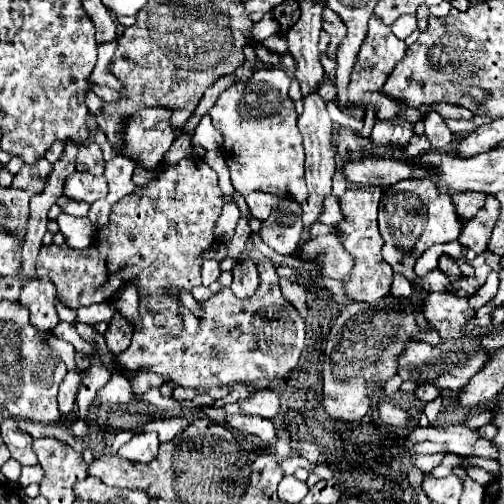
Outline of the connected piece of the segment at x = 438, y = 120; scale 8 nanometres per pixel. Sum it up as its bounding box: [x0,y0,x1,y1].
[424,111,454,149]

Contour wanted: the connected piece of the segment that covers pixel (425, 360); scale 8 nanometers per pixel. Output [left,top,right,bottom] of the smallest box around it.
[398,341,490,391]

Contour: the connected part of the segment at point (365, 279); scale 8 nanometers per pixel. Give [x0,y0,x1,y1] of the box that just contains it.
[334,185,394,303]

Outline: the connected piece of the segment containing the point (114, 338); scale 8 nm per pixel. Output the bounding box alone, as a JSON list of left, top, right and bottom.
[104,311,134,353]

